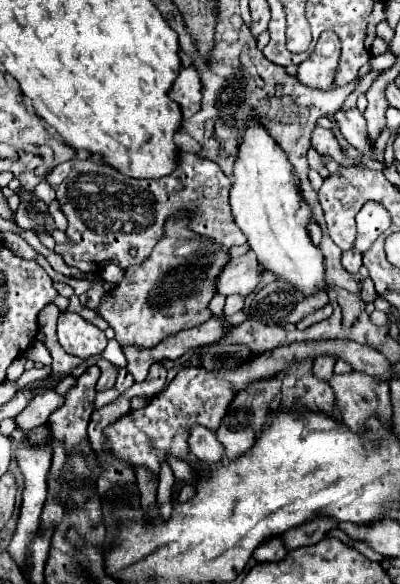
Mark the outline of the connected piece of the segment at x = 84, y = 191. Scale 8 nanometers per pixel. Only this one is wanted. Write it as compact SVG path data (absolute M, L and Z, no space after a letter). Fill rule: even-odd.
M180 152L178 168L160 180L128 178L102 162L92 162L90 158L68 160L56 166L46 180L56 190L56 198L68 220L64 232L68 240L56 244L54 252L60 254L68 266L78 268L84 274L100 274L110 262L118 264L122 270L140 266L164 236L164 224L168 218L176 218L184 212L194 214L188 226L196 234L214 238L226 248L246 244L246 236L236 228L230 208L232 178L228 178L216 162L190 152ZM130 248L136 248L138 254L130 256Z

